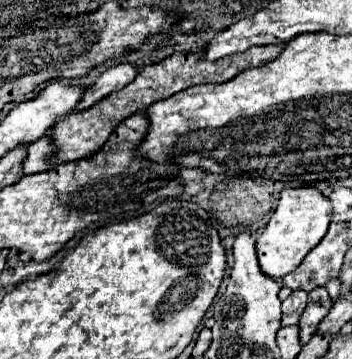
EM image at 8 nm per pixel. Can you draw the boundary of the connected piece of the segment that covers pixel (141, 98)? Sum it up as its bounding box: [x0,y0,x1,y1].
[53,43,285,163]

